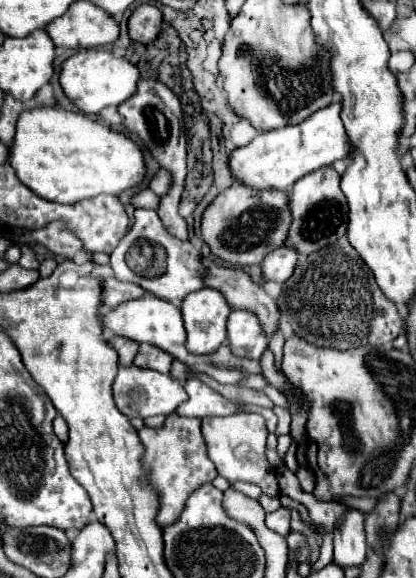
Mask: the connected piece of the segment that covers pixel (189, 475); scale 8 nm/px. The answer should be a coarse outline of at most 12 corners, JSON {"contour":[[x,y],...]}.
{"contour":[[171,413],[139,431],[159,493],[159,527],[177,521],[189,495],[211,483],[201,419]]}

